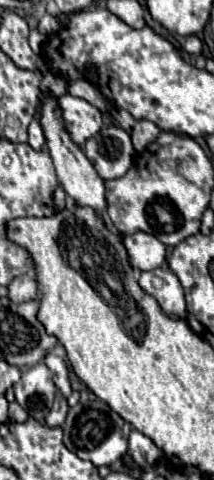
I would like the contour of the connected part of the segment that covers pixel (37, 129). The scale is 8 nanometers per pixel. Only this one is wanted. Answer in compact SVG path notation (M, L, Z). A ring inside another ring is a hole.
M38 110L34 114L34 120L28 126L28 144L34 146L36 150L46 146L46 138L44 138L44 132L42 132L42 126L40 126L40 112Z

